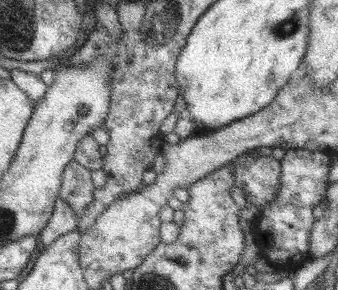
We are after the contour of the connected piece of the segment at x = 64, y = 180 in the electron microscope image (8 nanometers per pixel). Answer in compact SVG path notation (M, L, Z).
M73 161L63 169L58 197L75 212L75 217L79 218L83 208L93 200L94 191L87 169Z

